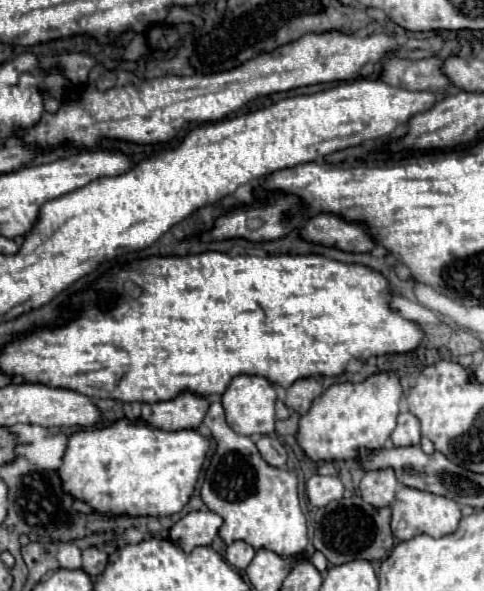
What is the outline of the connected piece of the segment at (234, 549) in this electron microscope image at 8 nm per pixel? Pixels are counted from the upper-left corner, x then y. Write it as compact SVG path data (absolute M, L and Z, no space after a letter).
M234 542L234 544L230 544L228 550L226 550L226 560L228 560L228 564L232 564L234 568L244 570L244 568L248 568L248 564L252 562L254 554L256 554L256 552L254 552L254 548L252 548L250 544L246 544L246 542Z

